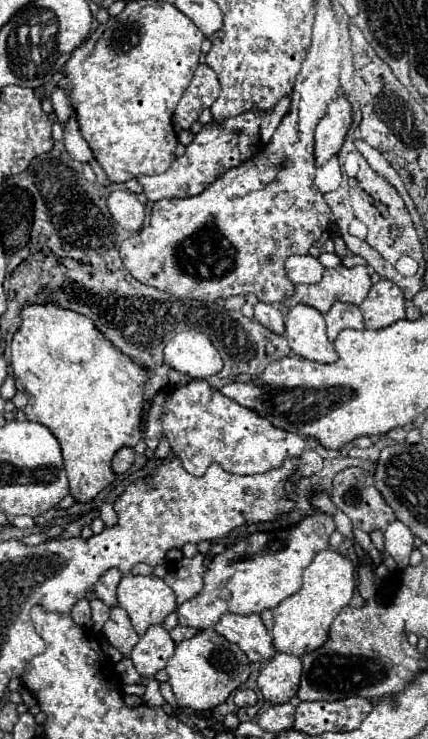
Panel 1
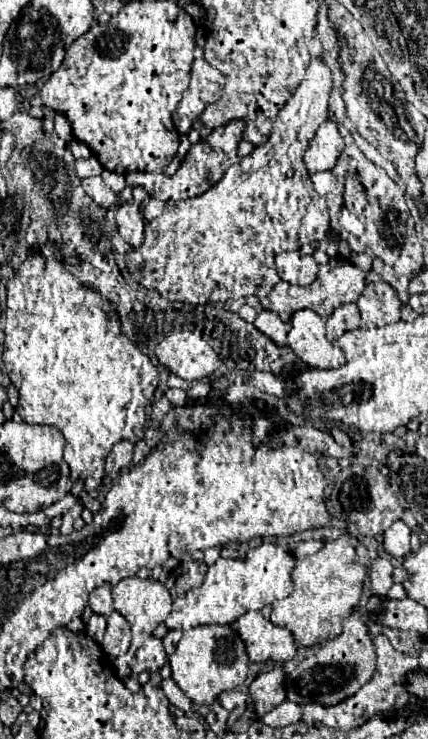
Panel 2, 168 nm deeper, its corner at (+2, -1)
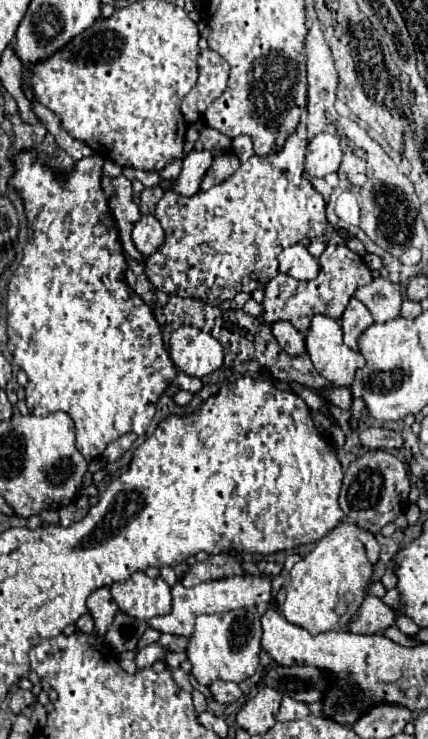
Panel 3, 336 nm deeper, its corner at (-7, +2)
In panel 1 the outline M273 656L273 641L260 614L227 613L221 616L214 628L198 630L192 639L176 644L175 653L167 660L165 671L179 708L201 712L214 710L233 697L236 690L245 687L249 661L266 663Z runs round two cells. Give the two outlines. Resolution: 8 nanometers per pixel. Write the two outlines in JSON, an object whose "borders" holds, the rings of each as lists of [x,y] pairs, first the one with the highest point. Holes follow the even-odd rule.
{"borders":[[[[227,613],[214,625],[214,631],[241,648],[252,663],[266,663],[274,656],[273,641],[260,614]]],[[[211,628],[198,630],[192,639],[176,644],[175,653],[167,660],[165,671],[179,708],[201,712],[214,710],[233,697],[236,690],[245,687],[249,665],[249,658],[241,648]]]]}

